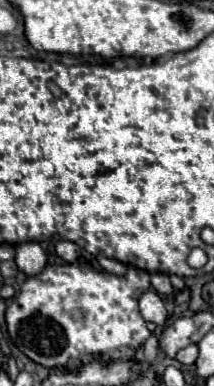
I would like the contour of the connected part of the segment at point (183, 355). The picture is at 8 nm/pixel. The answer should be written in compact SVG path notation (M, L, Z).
M187 345L183 349L177 351L175 359L181 363L181 365L193 365L195 359L197 359L197 345Z

